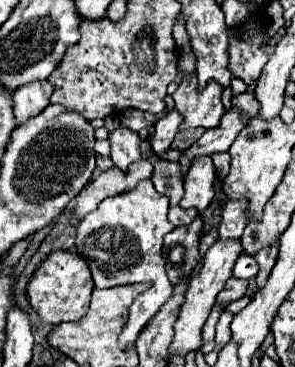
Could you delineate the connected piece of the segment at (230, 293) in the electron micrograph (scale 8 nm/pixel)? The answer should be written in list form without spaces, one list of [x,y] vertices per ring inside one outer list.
[[[231,277],[231,279],[227,281],[225,289],[217,295],[215,305],[229,305],[229,303],[241,299],[241,297],[245,295],[245,291],[247,291],[247,281],[241,281],[241,279]]]

